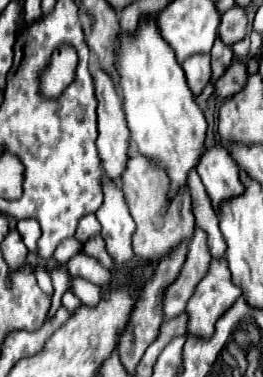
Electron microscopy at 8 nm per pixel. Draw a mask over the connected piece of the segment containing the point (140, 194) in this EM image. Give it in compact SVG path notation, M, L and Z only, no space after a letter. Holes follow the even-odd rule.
M131 146L127 158L127 172L123 172L123 194L129 206L129 212L137 224L133 234L133 252L145 260L161 258L169 250L173 250L181 240L193 236L195 216L191 208L191 194L189 188L183 194L175 194L171 202L167 202L167 174L159 170L159 166L151 166L143 154ZM165 210L165 212L163 212Z

